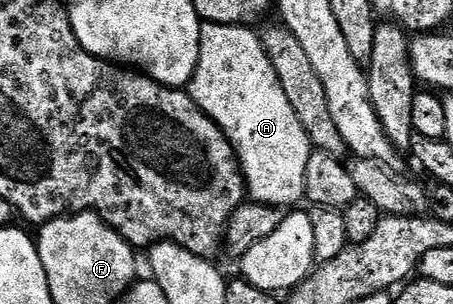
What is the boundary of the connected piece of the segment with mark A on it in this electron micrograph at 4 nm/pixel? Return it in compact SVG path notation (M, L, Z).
M203 24L200 31L200 59L196 63L188 92L191 99L225 131L234 154L242 164L249 200L265 205L294 207L306 195L304 171L308 171L312 146L304 127L300 127L300 119L296 119L296 111L292 111L292 103L288 103L288 95L284 95L284 87L280 87L276 67L272 67L264 51L261 36L254 31L244 25Z

